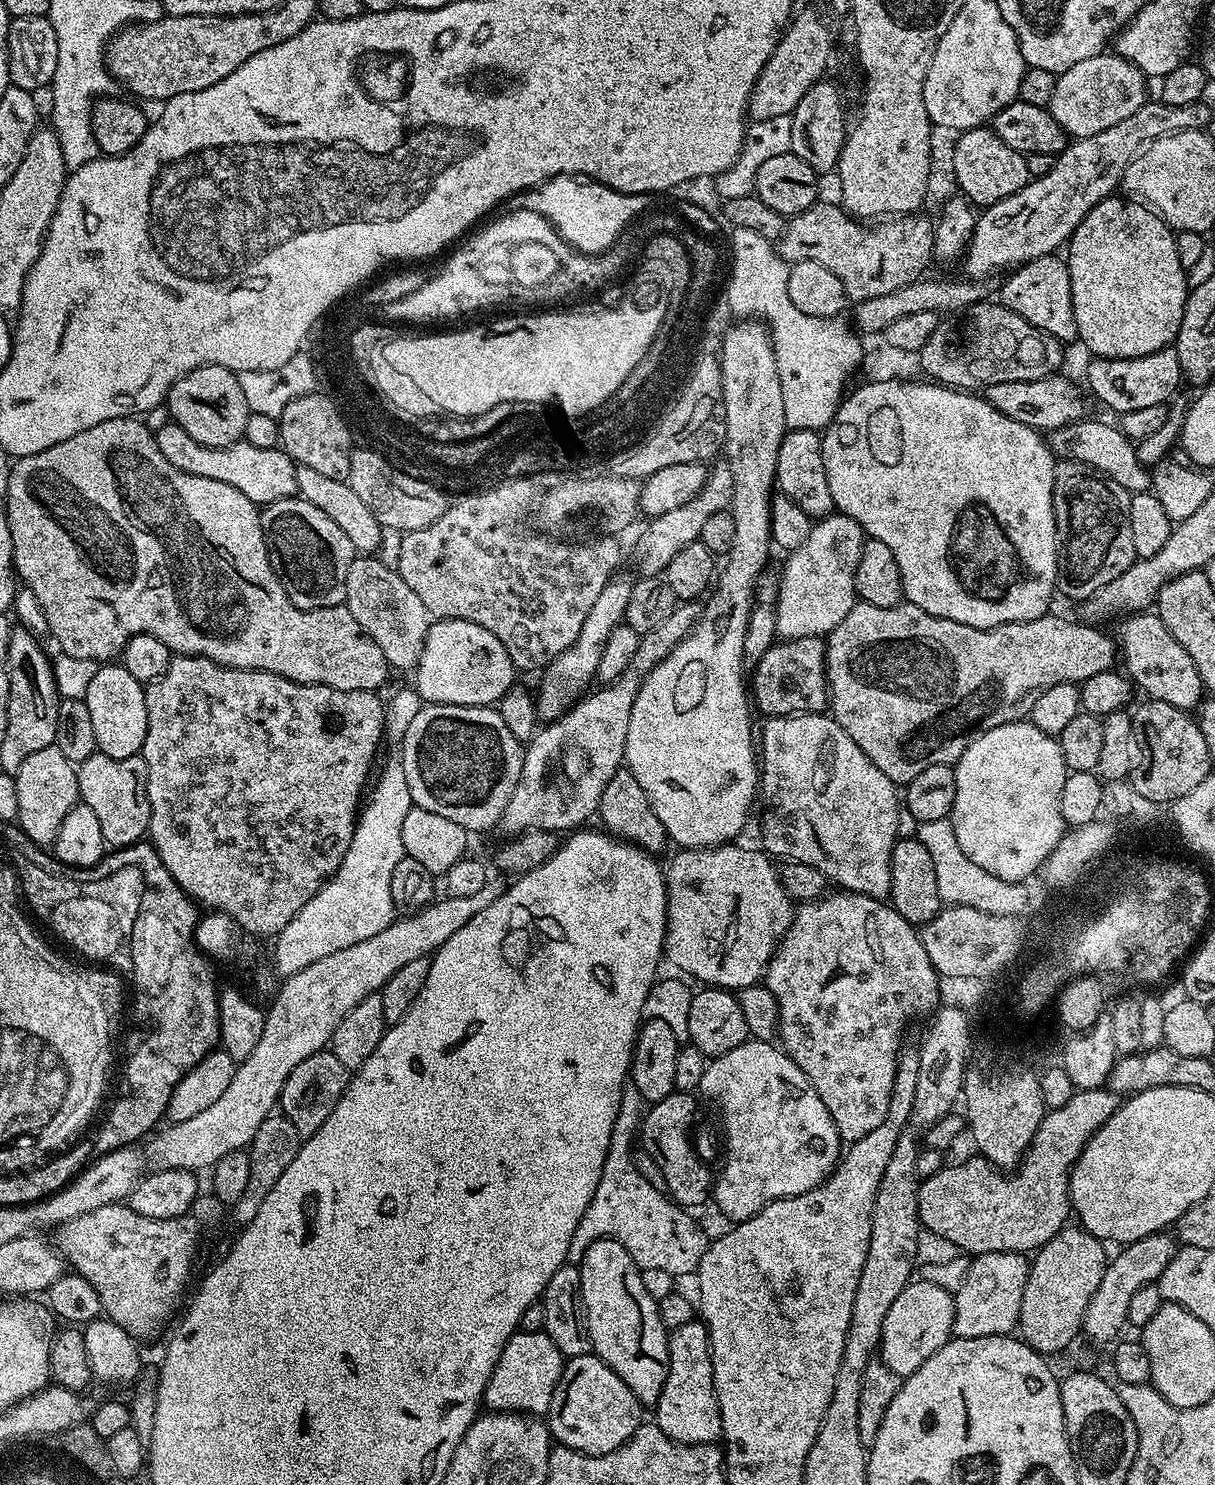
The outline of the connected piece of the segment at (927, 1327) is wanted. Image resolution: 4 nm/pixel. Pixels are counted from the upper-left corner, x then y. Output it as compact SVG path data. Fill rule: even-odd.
M913 1279L911 1284L904 1287L902 1294L898 1294L894 1306L890 1306L886 1314L886 1322L882 1322L879 1359L902 1378L914 1374L914 1370L918 1370L918 1366L922 1366L930 1354L937 1352L947 1340L953 1339L955 1317L956 1301L952 1292L925 1280Z

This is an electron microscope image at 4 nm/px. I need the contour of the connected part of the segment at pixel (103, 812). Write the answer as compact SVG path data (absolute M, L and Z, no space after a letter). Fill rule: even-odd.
M97 750L83 760L76 770L79 803L90 806L98 818L105 845L113 849L127 848L145 839L150 822L150 798L146 790L148 775L143 755L110 758Z

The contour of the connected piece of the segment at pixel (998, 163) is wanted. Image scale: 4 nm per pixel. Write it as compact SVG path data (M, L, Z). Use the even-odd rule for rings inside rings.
M991 127L970 128L966 132L959 133L955 139L956 145L952 148L952 172L956 175L957 186L960 187L957 189L967 196L973 205L997 204L1002 198L1010 198L1010 194L1022 190L1022 186L1028 184L1030 177L1024 156L1021 152L1010 150L1010 146L1006 146L1006 142L1002 142L1002 138L998 138Z

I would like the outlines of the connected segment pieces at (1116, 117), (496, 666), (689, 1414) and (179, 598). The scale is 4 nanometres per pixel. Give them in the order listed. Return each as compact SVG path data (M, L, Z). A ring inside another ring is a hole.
M1101 54L1094 58L1086 58L1086 62L1078 62L1070 66L1070 70L1057 75L1054 94L1050 98L1047 110L1064 133L1081 140L1090 134L1099 134L1101 130L1107 130L1109 126L1125 120L1129 114L1134 114L1134 110L1138 110L1138 106L1145 104L1146 97L1149 95L1147 83L1149 84L1149 81L1144 73L1138 70L1138 66L1134 66L1128 60L1123 60L1121 56Z
M436 620L429 623L414 675L414 687L421 701L478 708L501 700L517 679L518 672L506 646L502 646L490 630L465 620Z
M693 1318L685 1325L668 1332L668 1373L666 1386L654 1406L654 1423L672 1440L679 1444L716 1444L722 1436L722 1414L718 1410L718 1398L714 1390L714 1366L712 1365L712 1347L708 1337L708 1327L703 1319Z
M123 416L122 418L110 418L106 422L98 422L98 426L90 426L90 430L82 430L78 434L74 434L74 438L66 438L66 442L58 442L58 446L50 446L50 450L38 450L38 454L30 454L29 456L21 456L11 465L9 470L9 488L6 495L6 511L8 514L8 529L10 530L10 538L12 539L12 562L16 565L17 577L22 581L23 587L33 592L34 598L38 600L42 612L45 615L50 636L56 639L56 644L60 647L59 651L66 656L74 658L90 658L97 662L112 662L123 653L126 642L132 636L138 634L150 634L154 638L158 638L158 642L166 642L166 646L174 654L182 656L205 656L210 658L216 664L221 664L227 668L253 668L254 670L262 670L270 674L278 674L282 678L290 678L299 684L321 684L322 686L330 686L334 690L362 690L363 692L379 693L380 687L388 680L390 669L386 658L382 654L382 650L378 650L378 642L374 642L374 638L367 636L362 630L362 626L358 626L358 622L354 618L354 614L350 614L350 610L346 606L339 608L319 608L318 610L301 610L298 606L294 606L294 602L290 602L290 598L286 594L286 590L282 586L282 582L278 578L278 574L274 570L274 566L270 566L270 558L266 550L266 542L262 534L262 522L260 521L261 509L254 502L250 502L250 498L246 498L246 494L242 494L242 490L234 490L234 486L226 486L226 482L214 482L214 478L198 478L198 474L186 474L182 470L178 470L178 466L174 466L171 462L166 462L166 458L162 458L162 454L158 450L158 442L155 435L146 430L143 419L133 418L131 416Z

